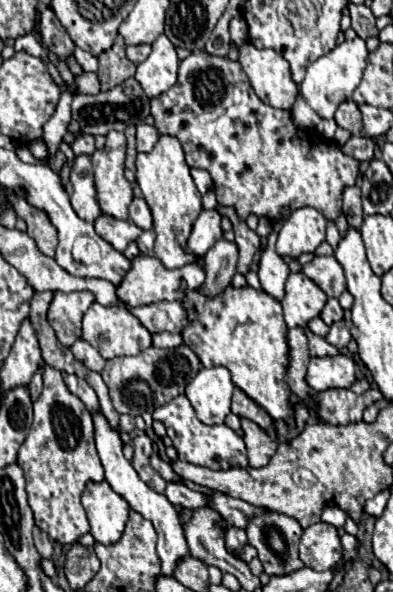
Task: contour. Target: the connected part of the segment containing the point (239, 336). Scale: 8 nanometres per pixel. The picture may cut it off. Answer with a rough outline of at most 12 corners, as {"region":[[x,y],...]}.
{"region":[[186,292],[184,344],[290,428],[288,328],[266,292]]}

